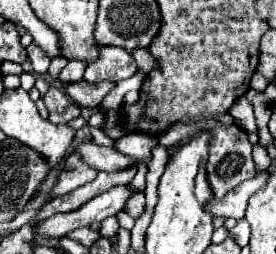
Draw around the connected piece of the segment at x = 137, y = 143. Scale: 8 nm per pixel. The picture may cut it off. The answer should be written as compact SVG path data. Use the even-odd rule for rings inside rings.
M133 132L115 140L114 147L121 153L147 165L152 158L152 149L158 143L158 138L155 136Z

